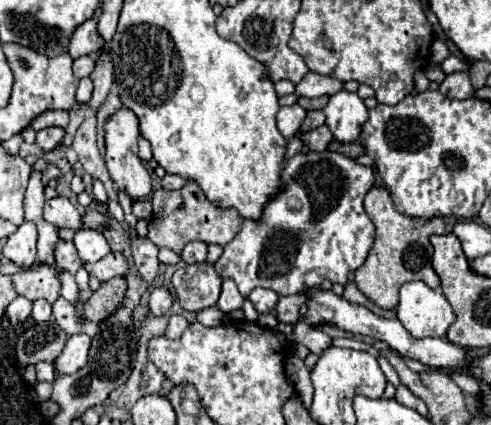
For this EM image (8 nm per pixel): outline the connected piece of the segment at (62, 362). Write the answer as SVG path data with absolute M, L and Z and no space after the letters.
M75 334L67 338L63 352L55 360L55 370L59 374L75 374L87 364L87 352L91 346L91 338L87 334Z

